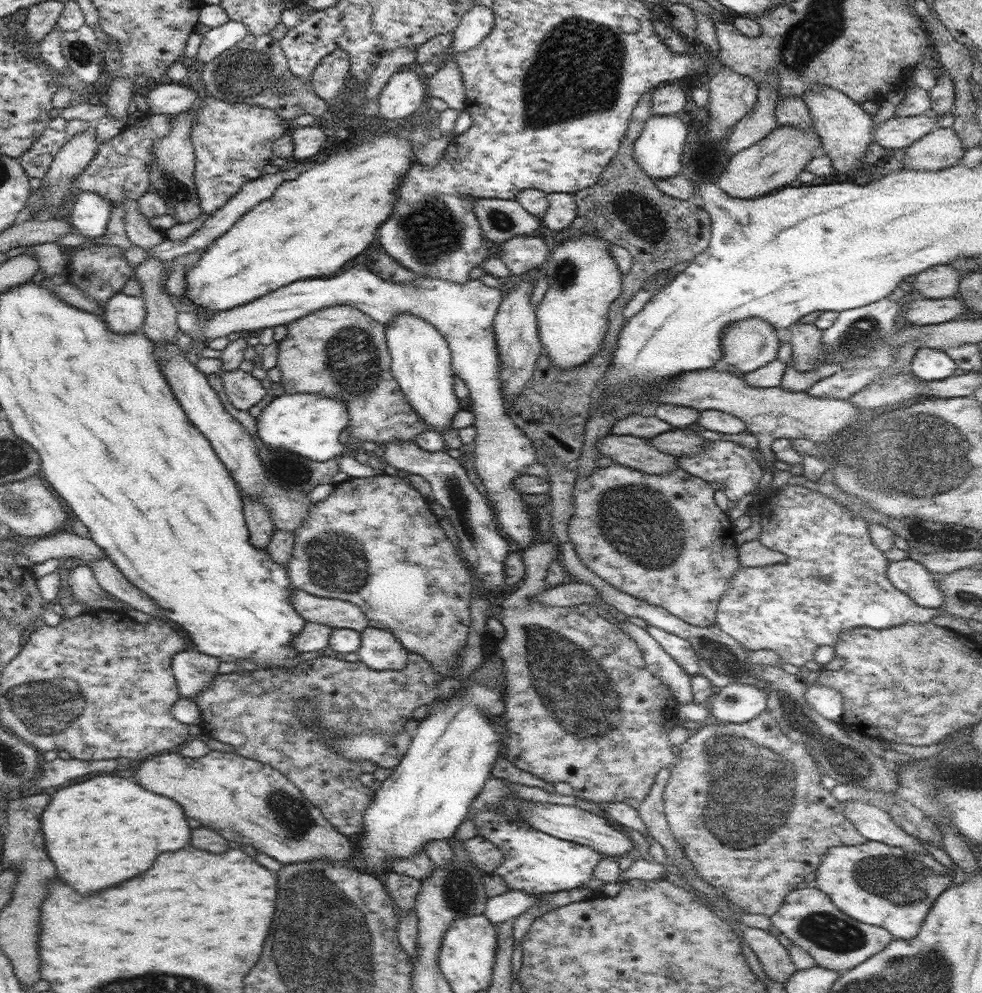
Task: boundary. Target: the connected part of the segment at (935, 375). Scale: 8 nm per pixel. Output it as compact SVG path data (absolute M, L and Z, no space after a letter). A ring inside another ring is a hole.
M926 346L916 351L907 371L922 381L947 379L959 372L956 363L946 351Z

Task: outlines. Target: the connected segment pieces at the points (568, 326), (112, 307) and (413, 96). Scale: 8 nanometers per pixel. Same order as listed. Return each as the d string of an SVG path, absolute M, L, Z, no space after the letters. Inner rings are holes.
M594 236L568 240L551 251L546 264L550 288L536 308L536 318L542 346L560 370L582 366L602 348L608 330L609 308L620 296L623 277L607 244L610 243Z
M120 291L106 301L103 309L104 321L114 333L135 333L144 324L146 308L142 296L130 296Z
M412 67L396 71L379 96L379 119L384 124L394 124L412 116L424 103L425 84Z

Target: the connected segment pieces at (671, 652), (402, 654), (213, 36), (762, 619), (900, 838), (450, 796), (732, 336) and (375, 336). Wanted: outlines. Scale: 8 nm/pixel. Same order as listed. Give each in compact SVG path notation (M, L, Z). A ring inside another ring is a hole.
M648 625L646 630L662 646L662 649L686 670L688 675L700 673L699 665L701 662L695 656L695 651L690 643L657 626Z
M366 627L362 630L359 660L372 670L400 670L408 664L408 650L386 629Z
M228 20L224 26L218 26L208 31L203 37L198 49L197 58L202 62L210 62L224 50L236 45L248 35L246 24Z
M786 484L779 490L773 493L770 492L764 499L765 501L759 506L758 514L762 527L759 541L772 550L777 550L778 552L782 552L782 554L786 554L786 562L782 561L772 565L758 567L740 566L737 574L732 578L726 593L722 596L722 601L719 603L715 617L716 625L724 632L727 632L729 636L732 636L737 642L740 642L746 649L750 651L757 649L772 650L780 655L778 666L782 667L783 663L788 663L800 667L806 664L806 662L809 662L809 660L813 660L814 654L820 646L825 645L834 647L836 642L840 639L840 635L848 629L870 627L880 630L907 623L926 624L937 616L938 609L919 606L912 598L909 598L904 592L897 590L892 585L892 582L890 582L887 576L887 568L889 565L888 558L879 548L876 548L876 545L873 543L868 528L869 522L866 522L865 518L858 514L854 514L853 511L843 506L840 502L835 502L834 498L830 498L818 491L811 491L800 485Z
M850 800L845 803L844 813L868 841L904 848L908 852L914 852L916 856L927 852L916 837L906 833L896 824L889 812L874 804L868 804L862 800Z
M470 675L468 683L460 685L456 695L428 705L431 706L431 712L414 730L412 743L408 745L404 758L395 766L392 774L382 781L382 786L375 791L372 802L368 804L362 826L363 837L356 848L356 852L363 850L362 858L354 855L349 862L352 866L391 870L392 861L397 858L409 858L412 854L424 852L424 843L446 840L456 835L458 826L468 816L472 801L478 797L485 780L491 776L498 754L502 753L500 735L493 722L505 714L504 698L505 694L498 683L484 684L476 679L476 675Z
M748 318L730 324L722 332L722 359L740 371L754 372L778 356L776 328L766 320Z
M334 305L314 310L312 313L288 323L287 334L278 345L277 367L282 372L279 384L286 394L310 393L326 398L338 398L346 404L350 423L348 445L361 451L364 442L386 444L388 442L415 442L416 436L432 426L424 422L420 415L412 409L408 399L400 390L396 378L391 371L391 354L386 342L386 326L374 320L369 314L350 305Z

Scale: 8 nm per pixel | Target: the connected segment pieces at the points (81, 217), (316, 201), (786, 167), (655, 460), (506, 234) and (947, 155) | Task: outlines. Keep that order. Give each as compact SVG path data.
M80 192L70 218L74 229L84 237L100 239L106 230L112 208L110 201L96 193Z
M396 130L392 132L383 132L382 136L376 136L376 140L369 143L360 144L359 146L352 148L340 148L335 153L332 152L326 160L322 158L320 164L316 163L306 171L302 171L300 176L296 180L289 182L282 182L276 192L268 198L263 200L260 204L252 207L247 213L244 213L236 224L232 225L229 232L222 234L216 241L209 245L204 255L198 259L198 263L185 272L186 280L186 293L180 298L188 298L192 300L193 309L200 306L204 310L210 310L210 308L216 311L225 311L240 305L244 305L258 297L262 297L270 291L274 291L280 287L284 287L294 280L300 280L300 278L310 278L310 276L330 276L334 272L338 272L348 260L352 260L354 256L358 256L364 248L370 246L370 242L374 240L376 236L376 230L378 226L390 216L392 212L392 204L394 200L398 198L398 187L400 187L400 181L403 180L403 176L411 168L412 164L418 162L411 152L410 142L407 139L407 135L398 133Z
M778 126L762 141L734 154L726 170L720 174L718 186L732 198L756 198L768 192L778 191L797 180L798 175L813 159L813 151L820 147L820 138L813 127L796 129Z
M606 434L596 447L601 456L610 458L612 462L648 474L668 474L679 468L678 457L656 449L645 438Z
M476 198L472 209L484 237L494 243L504 243L513 237L534 232L540 218L528 212L516 199Z
M938 127L905 149L901 170L943 170L959 163L964 157L964 144L953 128Z

